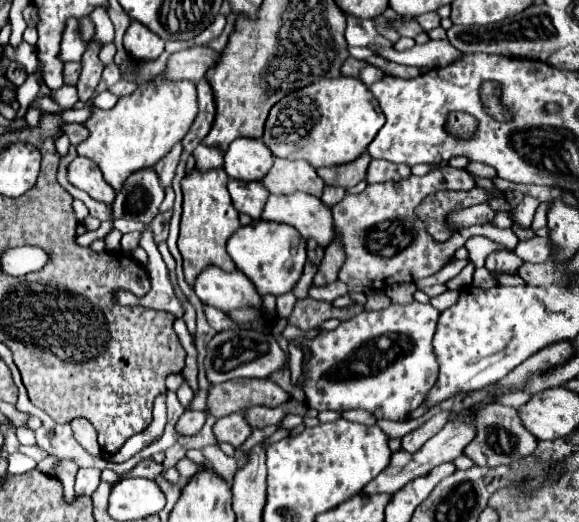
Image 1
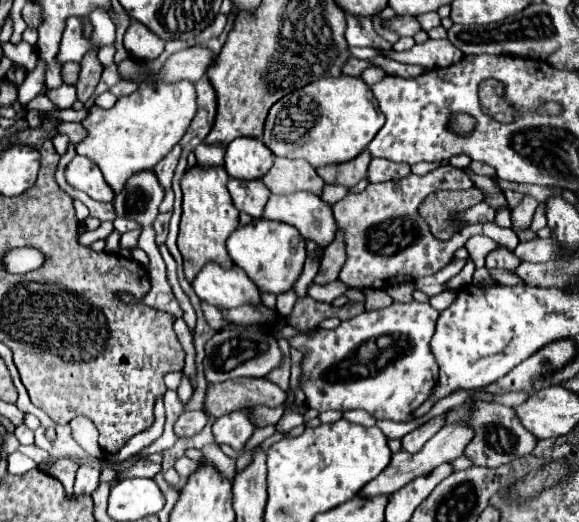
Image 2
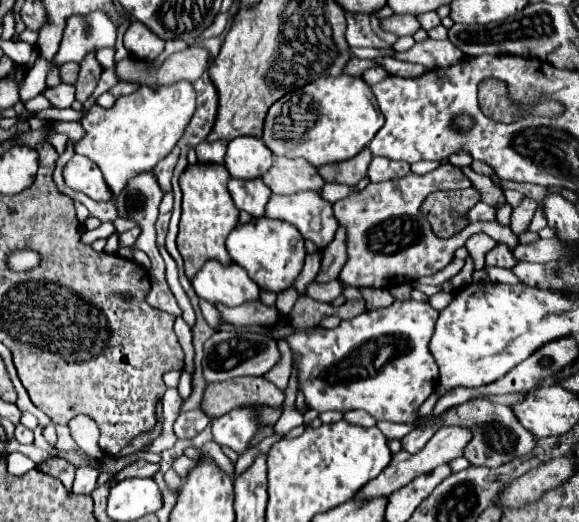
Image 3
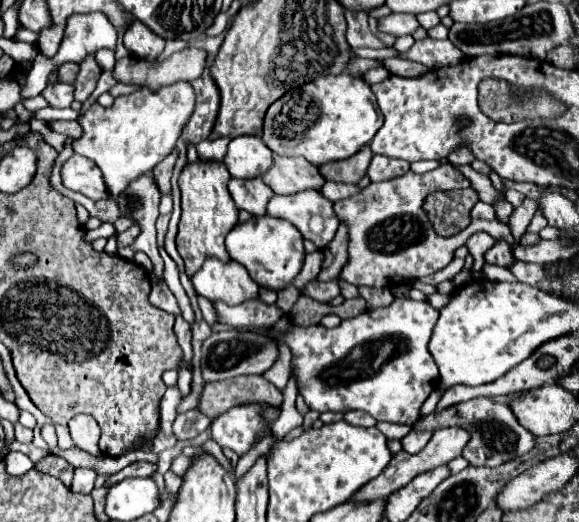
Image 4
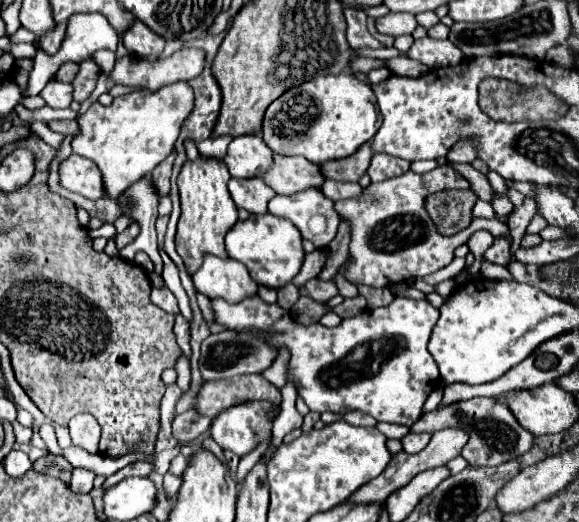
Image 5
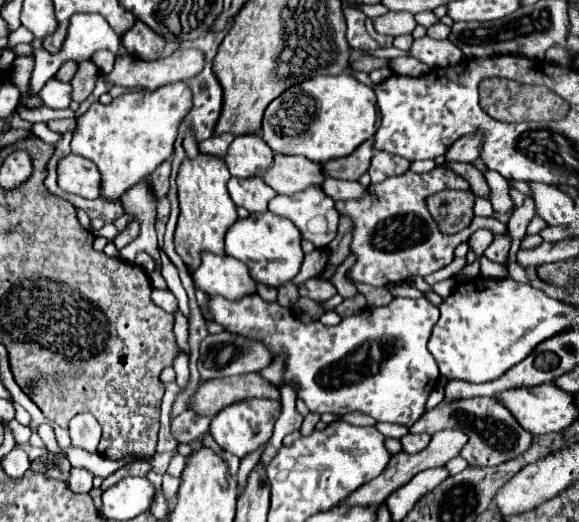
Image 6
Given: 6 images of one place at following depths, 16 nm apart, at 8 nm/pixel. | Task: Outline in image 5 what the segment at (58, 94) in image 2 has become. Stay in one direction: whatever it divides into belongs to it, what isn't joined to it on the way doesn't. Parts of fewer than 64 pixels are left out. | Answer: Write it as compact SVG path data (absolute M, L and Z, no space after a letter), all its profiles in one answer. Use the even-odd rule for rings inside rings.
M48 82L42 98L48 102L52 108L68 108L72 102L72 84L62 84L62 82Z

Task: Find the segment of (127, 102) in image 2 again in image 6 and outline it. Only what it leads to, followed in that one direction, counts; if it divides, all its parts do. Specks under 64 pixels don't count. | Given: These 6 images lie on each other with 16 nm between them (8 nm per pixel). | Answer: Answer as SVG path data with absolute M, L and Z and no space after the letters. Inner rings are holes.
M184 82L166 84L158 90L134 90L128 94L122 94L112 100L112 104L104 106L100 102L94 102L86 114L82 114L76 122L76 134L72 138L72 152L78 156L86 156L92 160L100 174L102 174L102 194L106 200L118 200L130 186L136 182L148 178L152 170L162 164L174 150L174 142L178 136L178 126L184 120L188 108L192 108L192 90Z

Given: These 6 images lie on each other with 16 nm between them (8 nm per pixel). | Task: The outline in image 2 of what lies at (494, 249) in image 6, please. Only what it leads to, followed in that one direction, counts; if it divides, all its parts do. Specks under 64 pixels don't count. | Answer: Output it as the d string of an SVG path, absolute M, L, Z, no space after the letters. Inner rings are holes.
M498 248L494 252L488 254L486 258L486 268L492 270L492 268L500 268L500 270L508 270L508 272L514 272L514 268L520 266L520 258L514 256L514 252L510 252L508 248Z

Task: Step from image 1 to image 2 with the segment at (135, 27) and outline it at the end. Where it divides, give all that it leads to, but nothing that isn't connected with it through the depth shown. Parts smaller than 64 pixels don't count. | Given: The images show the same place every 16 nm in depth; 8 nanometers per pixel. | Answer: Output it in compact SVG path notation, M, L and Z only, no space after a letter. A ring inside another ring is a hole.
M132 20L132 24L124 34L124 48L132 58L140 62L148 62L148 60L156 60L162 54L164 40L160 40L144 24Z

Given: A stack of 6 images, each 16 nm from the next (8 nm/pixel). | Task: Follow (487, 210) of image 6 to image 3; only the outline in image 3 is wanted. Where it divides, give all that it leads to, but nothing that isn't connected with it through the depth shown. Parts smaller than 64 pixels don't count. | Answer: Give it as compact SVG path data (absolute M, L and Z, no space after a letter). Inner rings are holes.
M476 204L474 208L470 208L466 214L464 214L464 218L468 220L468 222L478 222L478 220L494 220L496 218L496 210L492 208L492 206L488 206L488 204Z

